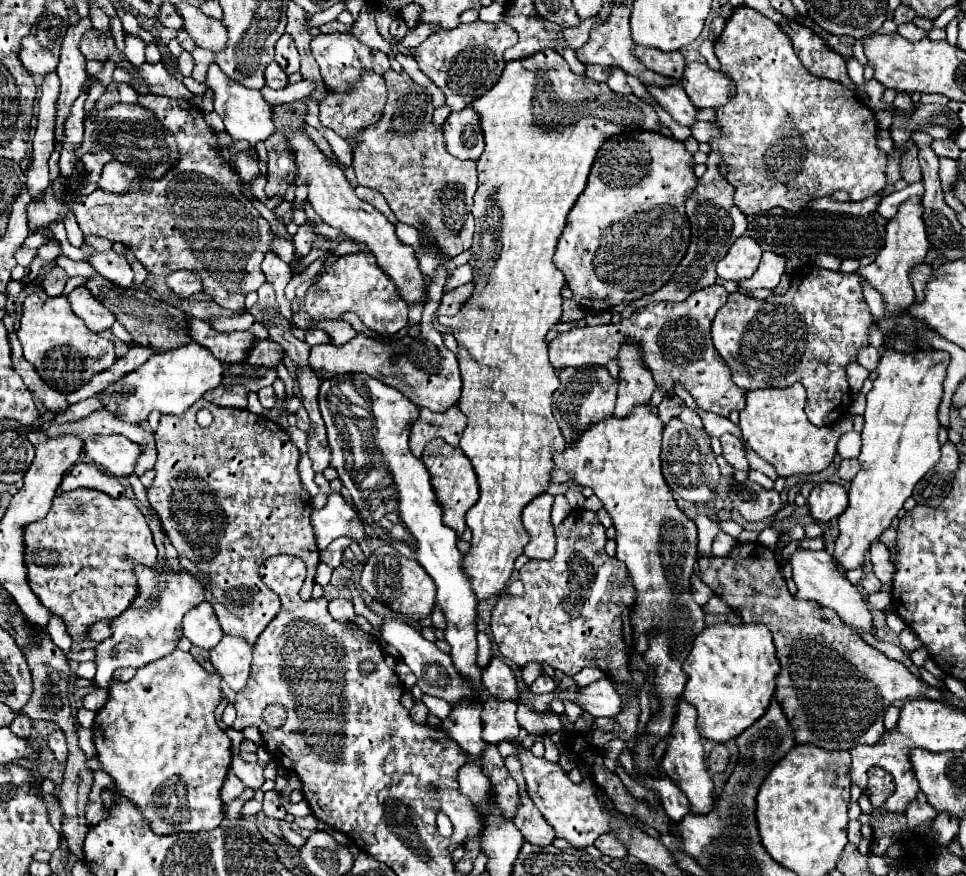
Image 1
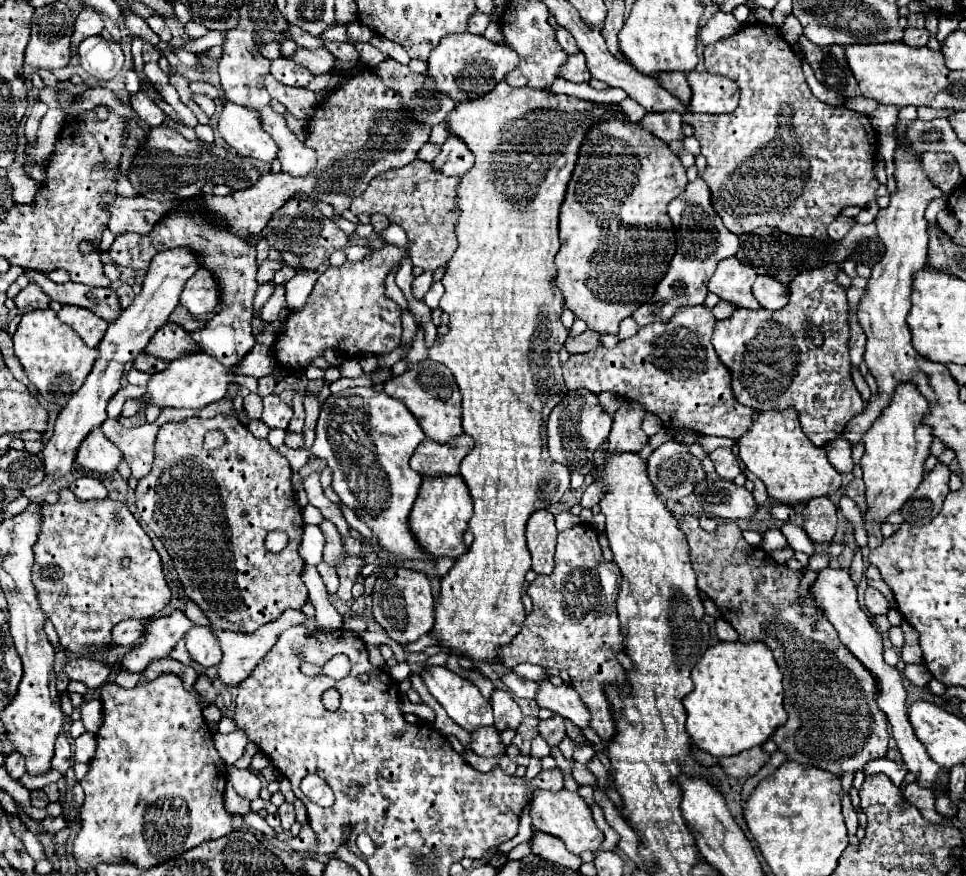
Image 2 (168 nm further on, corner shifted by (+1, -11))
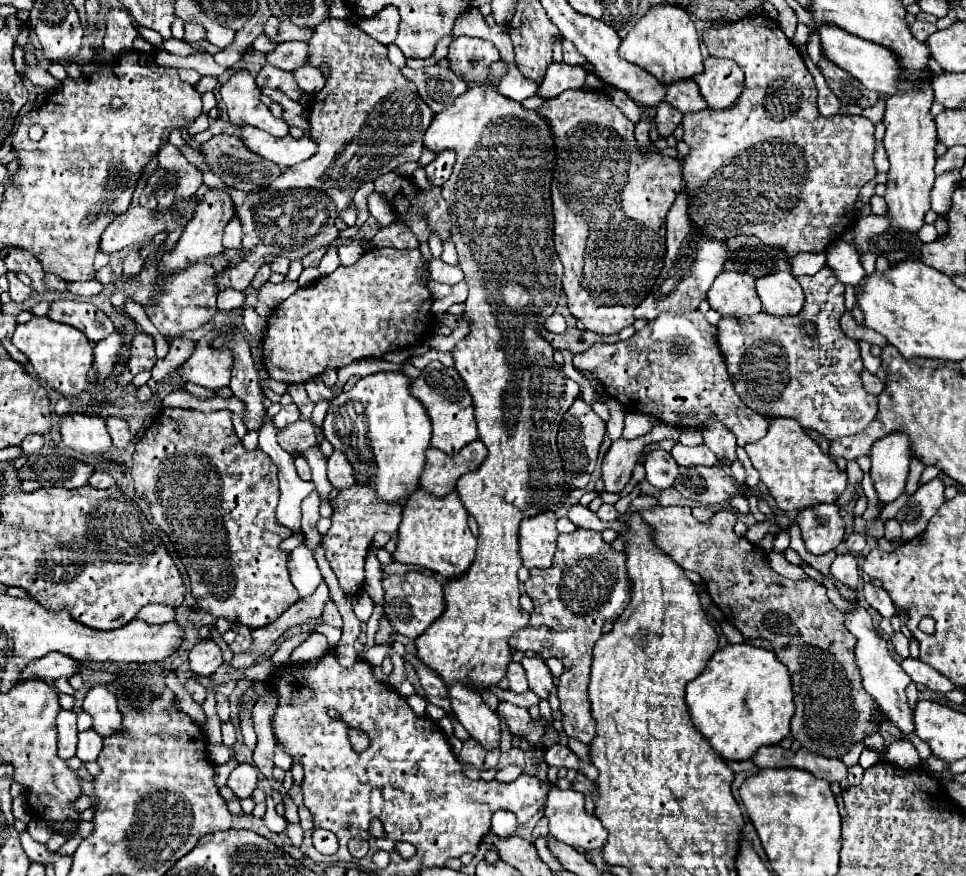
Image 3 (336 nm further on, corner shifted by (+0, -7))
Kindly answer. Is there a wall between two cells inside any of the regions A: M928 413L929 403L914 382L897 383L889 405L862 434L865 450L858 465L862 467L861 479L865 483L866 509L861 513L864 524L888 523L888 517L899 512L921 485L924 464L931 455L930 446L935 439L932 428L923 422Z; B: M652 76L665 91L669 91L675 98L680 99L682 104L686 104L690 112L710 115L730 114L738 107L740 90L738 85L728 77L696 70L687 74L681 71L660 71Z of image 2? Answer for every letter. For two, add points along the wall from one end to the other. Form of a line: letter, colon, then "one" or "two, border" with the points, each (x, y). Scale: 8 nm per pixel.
A: one
B: two, border (687, 74), (686, 79), (691, 93), (688, 106)

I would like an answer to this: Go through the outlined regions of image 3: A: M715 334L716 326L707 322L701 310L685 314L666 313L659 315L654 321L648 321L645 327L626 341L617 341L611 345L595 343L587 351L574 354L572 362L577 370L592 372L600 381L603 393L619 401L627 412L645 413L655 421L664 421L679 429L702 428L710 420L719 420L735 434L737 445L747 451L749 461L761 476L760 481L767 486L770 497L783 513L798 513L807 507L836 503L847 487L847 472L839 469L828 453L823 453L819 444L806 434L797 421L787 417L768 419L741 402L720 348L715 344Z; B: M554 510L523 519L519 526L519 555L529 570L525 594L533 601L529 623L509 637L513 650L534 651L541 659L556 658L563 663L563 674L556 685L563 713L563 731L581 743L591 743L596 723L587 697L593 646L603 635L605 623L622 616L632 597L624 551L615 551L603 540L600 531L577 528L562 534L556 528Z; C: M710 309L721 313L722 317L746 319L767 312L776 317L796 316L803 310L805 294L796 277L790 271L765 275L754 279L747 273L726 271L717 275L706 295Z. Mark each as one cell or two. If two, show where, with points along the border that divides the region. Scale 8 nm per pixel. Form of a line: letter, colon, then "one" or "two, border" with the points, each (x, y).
A: two, border (769, 419), (766, 433), (757, 440), (747, 442), (743, 446)
B: two, border (561, 533), (556, 539), (556, 548), (550, 565), (547, 567), (534, 567), (529, 570)
C: two, border (756, 280), (755, 292), (763, 311)

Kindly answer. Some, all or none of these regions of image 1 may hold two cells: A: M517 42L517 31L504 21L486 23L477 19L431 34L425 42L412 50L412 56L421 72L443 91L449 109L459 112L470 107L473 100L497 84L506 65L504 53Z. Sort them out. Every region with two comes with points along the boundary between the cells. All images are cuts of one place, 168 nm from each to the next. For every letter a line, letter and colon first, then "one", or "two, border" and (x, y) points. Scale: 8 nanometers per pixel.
A: one

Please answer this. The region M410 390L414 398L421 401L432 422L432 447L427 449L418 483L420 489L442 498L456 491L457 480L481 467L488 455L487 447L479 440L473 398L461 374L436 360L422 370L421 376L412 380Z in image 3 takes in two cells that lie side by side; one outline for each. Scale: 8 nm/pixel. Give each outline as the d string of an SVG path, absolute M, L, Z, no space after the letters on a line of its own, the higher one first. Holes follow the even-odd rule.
M432 361L422 370L421 376L412 380L411 394L421 401L432 422L432 447L447 455L455 455L466 444L479 439L475 420L473 398L465 380L454 368L445 367L440 361Z
M479 439L466 444L455 455L447 455L439 449L429 447L423 472L419 476L420 489L425 489L438 498L453 493L456 491L457 480L481 467L487 455L488 449Z

